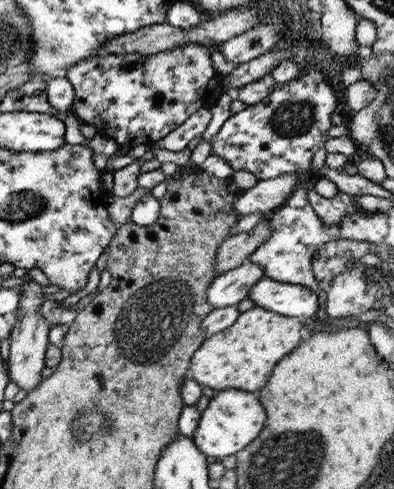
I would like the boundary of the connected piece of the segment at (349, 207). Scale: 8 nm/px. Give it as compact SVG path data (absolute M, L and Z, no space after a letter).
M315 189L308 190L308 200L317 217L321 218L321 222L329 228L339 224L345 217L371 214L371 212L361 209L359 197L345 194L339 190L333 198L325 198L325 196L317 194Z

